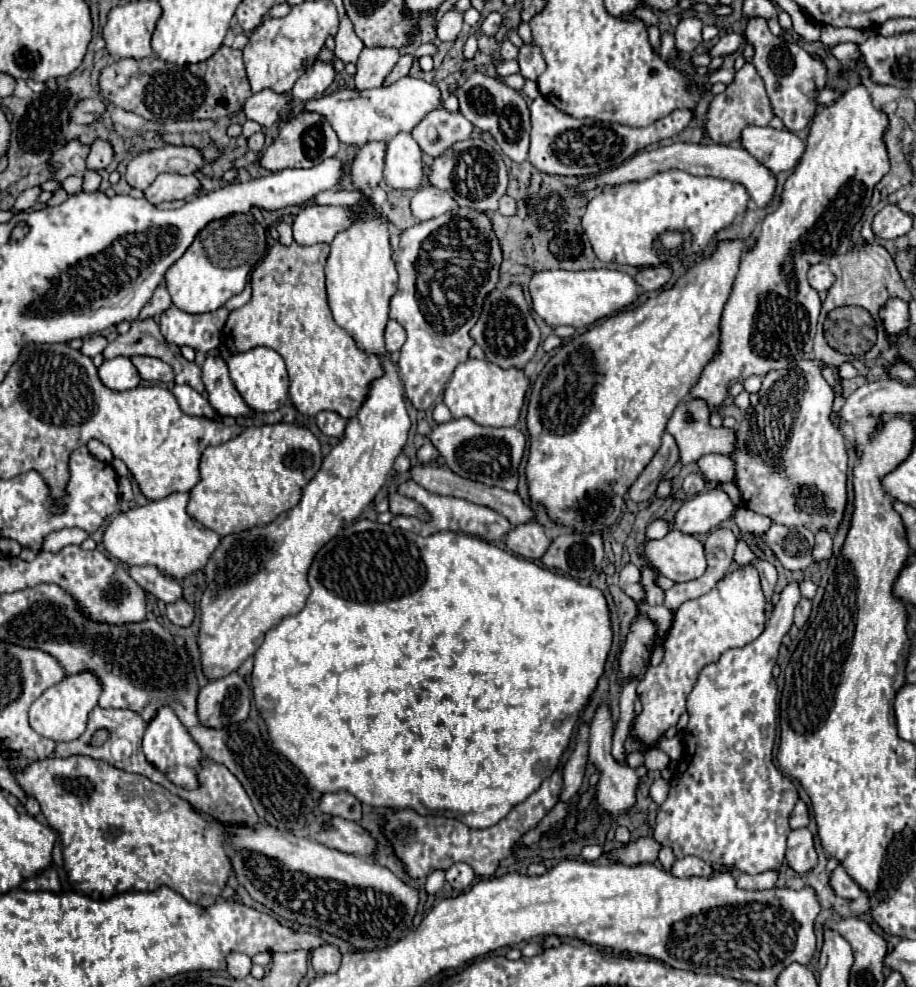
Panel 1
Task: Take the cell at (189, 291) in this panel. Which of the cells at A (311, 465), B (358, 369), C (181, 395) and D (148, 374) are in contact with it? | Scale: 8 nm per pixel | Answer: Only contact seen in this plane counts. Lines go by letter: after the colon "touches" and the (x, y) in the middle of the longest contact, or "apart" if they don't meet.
A: apart
B: touches (256, 265)
C: apart
D: apart

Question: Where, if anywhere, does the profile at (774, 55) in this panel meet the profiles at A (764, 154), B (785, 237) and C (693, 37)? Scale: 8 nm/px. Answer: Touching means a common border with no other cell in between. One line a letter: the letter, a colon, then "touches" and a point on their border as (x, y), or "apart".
A: touches (791, 131)
B: touches (813, 118)
C: apart

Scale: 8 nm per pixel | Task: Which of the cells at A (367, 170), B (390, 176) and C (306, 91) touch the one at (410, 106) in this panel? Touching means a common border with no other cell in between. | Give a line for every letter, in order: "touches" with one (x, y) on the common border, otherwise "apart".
A: touches (373, 140)
B: touches (398, 133)
C: touches (316, 97)

